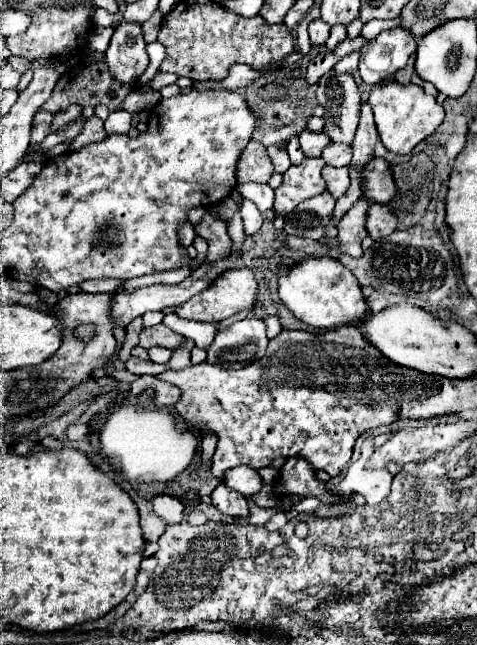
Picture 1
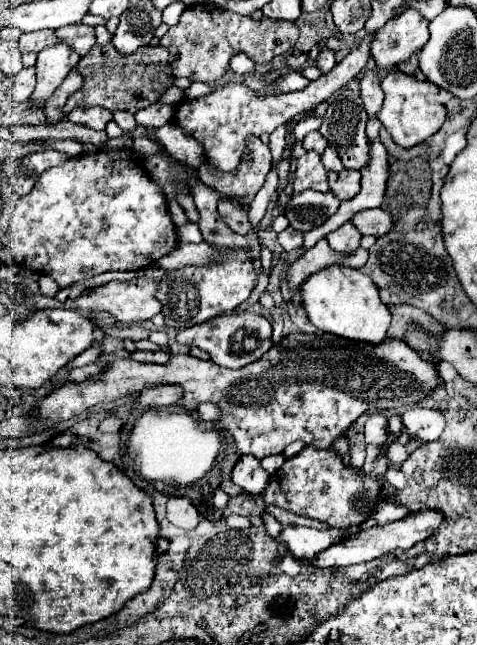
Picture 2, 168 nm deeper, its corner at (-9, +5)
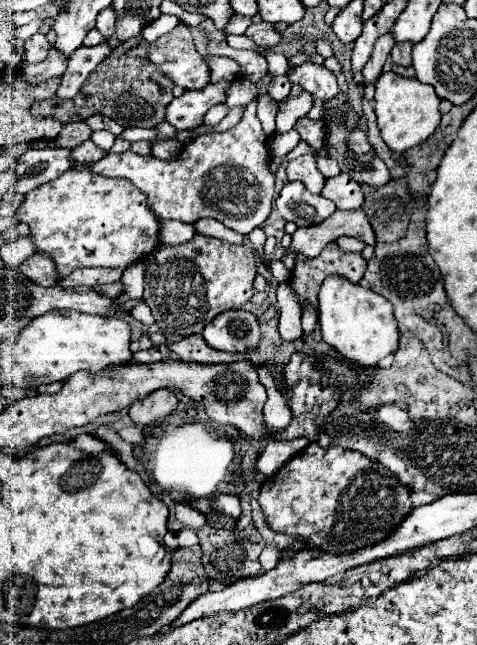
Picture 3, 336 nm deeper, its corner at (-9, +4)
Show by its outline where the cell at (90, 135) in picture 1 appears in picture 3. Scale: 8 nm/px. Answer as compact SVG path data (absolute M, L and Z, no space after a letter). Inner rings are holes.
M72 122L64 124L60 132L60 146L62 148L74 148L88 140L92 136L92 130L86 126L86 122Z

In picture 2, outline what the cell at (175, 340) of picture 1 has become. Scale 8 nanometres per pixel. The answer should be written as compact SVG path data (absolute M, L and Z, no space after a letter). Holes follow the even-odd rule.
M246 311L240 315L220 315L204 325L194 325L178 331L176 343L186 347L200 347L210 353L210 361L220 367L240 369L252 361L258 361L272 347L272 325L264 315Z

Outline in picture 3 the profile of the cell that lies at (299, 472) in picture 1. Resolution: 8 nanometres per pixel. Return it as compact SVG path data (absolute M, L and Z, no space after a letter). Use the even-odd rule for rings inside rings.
M312 442L308 448L304 448L302 454L296 454L272 478L262 484L258 504L274 532L306 540L308 550L316 548L326 554L350 554L352 550L372 546L380 542L380 538L386 538L388 530L392 530L392 526L398 526L404 520L404 514L408 514L408 510L414 510L410 494L412 490L404 486L400 478L380 462L368 460L364 454L344 450L340 446L322 448ZM350 482L352 494L342 494L350 486Z

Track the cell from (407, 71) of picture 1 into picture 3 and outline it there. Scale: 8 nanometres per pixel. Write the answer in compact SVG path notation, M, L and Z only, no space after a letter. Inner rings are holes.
M410 42L396 44L396 46L392 48L392 60L394 60L394 64L400 64L400 66L410 66L410 64L412 64L410 50L412 50L412 44L410 44Z

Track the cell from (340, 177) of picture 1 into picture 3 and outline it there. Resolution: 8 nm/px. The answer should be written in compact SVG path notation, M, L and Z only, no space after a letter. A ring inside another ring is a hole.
M340 174L326 180L322 196L332 200L338 210L356 210L362 206L364 196L358 182L354 182L348 174Z

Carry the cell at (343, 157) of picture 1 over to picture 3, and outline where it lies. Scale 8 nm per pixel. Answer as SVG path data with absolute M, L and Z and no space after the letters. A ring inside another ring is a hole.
M316 158L316 166L318 166L318 170L326 178L332 178L332 176L338 176L340 174L340 168L338 168L338 164L336 164L334 158Z

